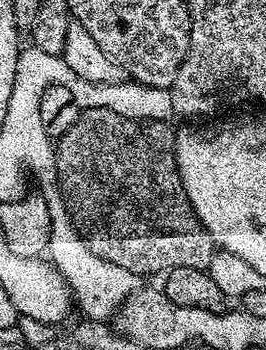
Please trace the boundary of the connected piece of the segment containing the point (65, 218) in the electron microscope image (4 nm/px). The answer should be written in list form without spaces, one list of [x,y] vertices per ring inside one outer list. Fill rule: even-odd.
[[[62,203],[56,204],[51,211],[51,230],[46,256],[67,281],[78,308],[79,305],[83,308],[82,316],[92,321],[106,322],[123,301],[129,299],[129,295],[141,288],[141,279],[136,273],[125,271],[125,267],[117,267],[117,263],[109,263],[93,253],[87,240],[71,222],[71,214]]]

